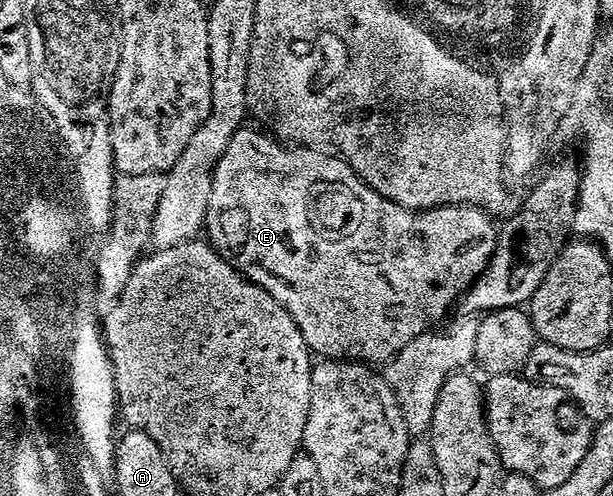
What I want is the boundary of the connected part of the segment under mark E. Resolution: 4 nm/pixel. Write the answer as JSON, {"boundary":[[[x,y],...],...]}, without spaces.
{"boundary":[[[242,128],[233,137],[223,160],[217,166],[213,198],[209,201],[207,238],[213,249],[226,259],[241,258],[239,266],[242,271],[266,270],[266,274],[259,278],[260,285],[297,321],[303,340],[318,359],[362,364],[392,362],[399,352],[403,352],[403,348],[411,344],[411,340],[422,337],[428,331],[425,330],[428,326],[443,321],[448,316],[449,309],[471,290],[478,277],[488,270],[493,253],[497,250],[499,230],[496,225],[493,227],[494,219],[479,207],[439,206],[436,210],[408,210],[391,200],[381,198],[379,192],[371,189],[344,158],[332,156],[317,148],[294,148],[292,145],[282,144],[268,133],[260,134],[257,130],[249,129]]]}

